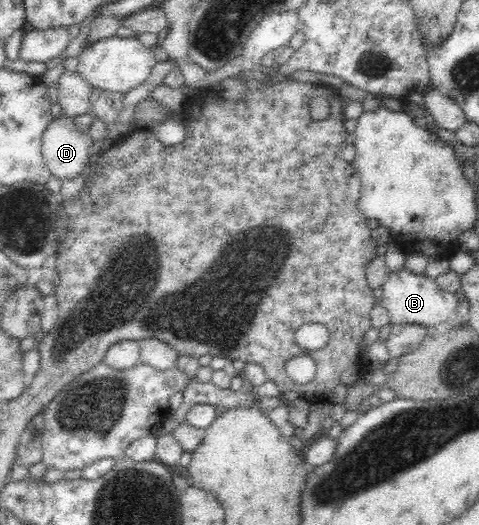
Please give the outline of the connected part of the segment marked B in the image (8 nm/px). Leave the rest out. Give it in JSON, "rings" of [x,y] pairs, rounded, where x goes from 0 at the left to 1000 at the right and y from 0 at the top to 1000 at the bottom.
{"rings":[[[841,509],[835,516],[816,518],[810,524],[810,535],[793,547],[800,554],[793,579],[808,590],[810,606],[816,617],[873,617],[883,623],[900,625],[946,606],[956,585],[956,566],[948,558],[916,550],[906,531],[898,530],[885,518],[883,522],[864,522]]]}

